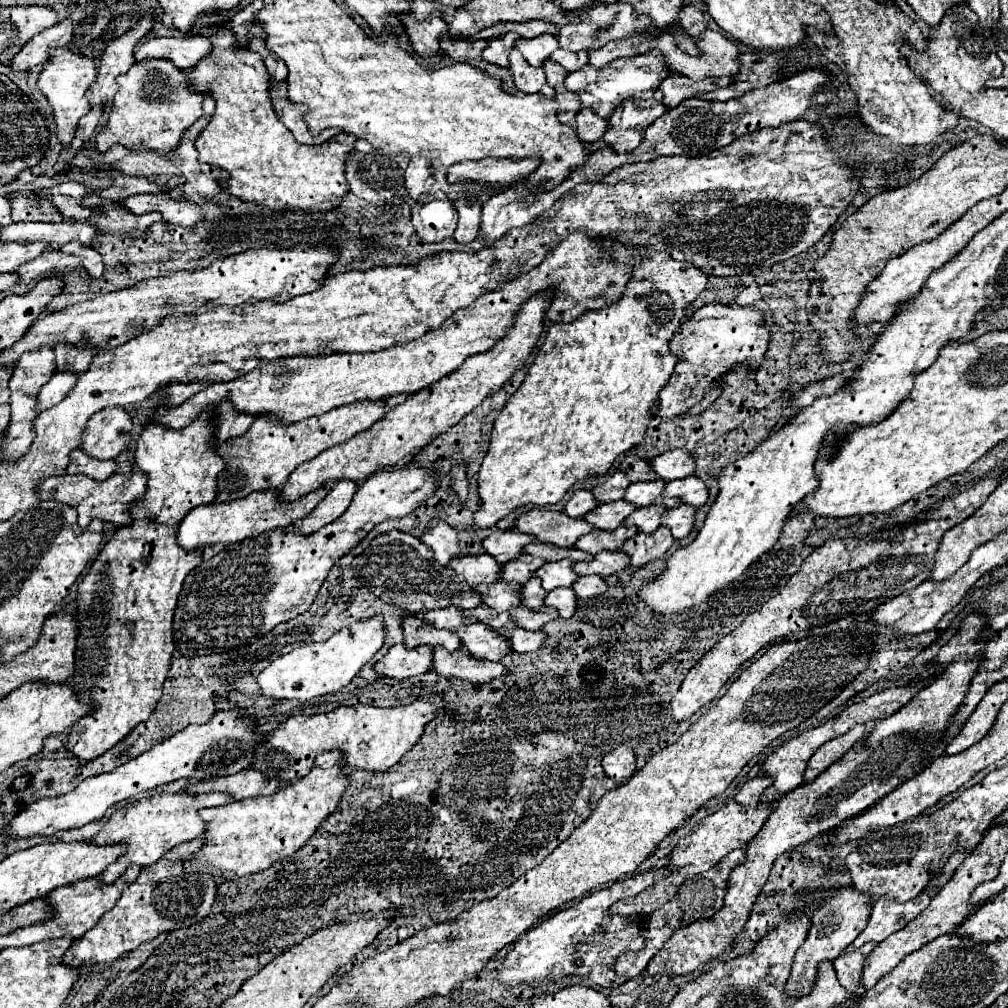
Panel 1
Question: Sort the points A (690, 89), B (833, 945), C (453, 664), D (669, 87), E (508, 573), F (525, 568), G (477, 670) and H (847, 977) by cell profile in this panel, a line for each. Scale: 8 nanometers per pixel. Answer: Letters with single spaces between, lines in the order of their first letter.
A D
B
C G
E F
H

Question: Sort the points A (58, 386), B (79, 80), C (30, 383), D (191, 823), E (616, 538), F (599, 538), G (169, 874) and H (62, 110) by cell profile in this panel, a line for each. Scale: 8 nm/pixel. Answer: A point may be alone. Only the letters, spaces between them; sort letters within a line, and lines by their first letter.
A
B H
C
D
E F
G

